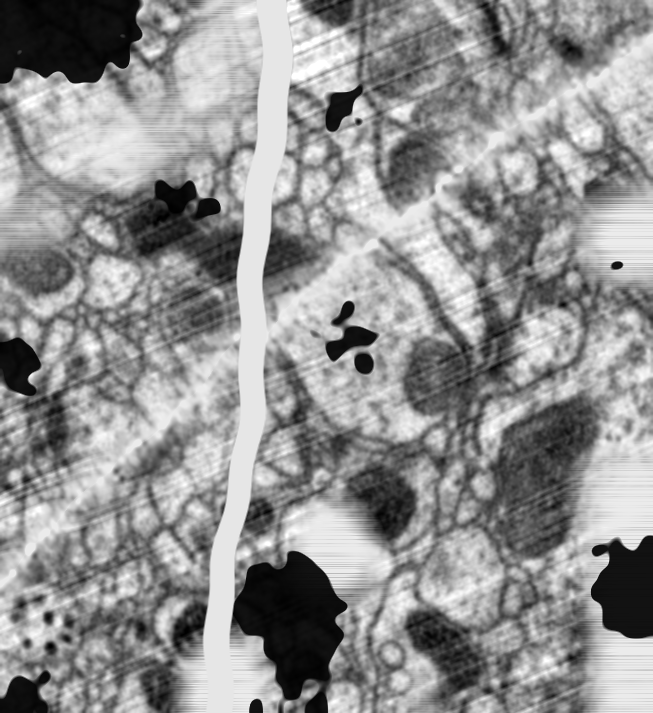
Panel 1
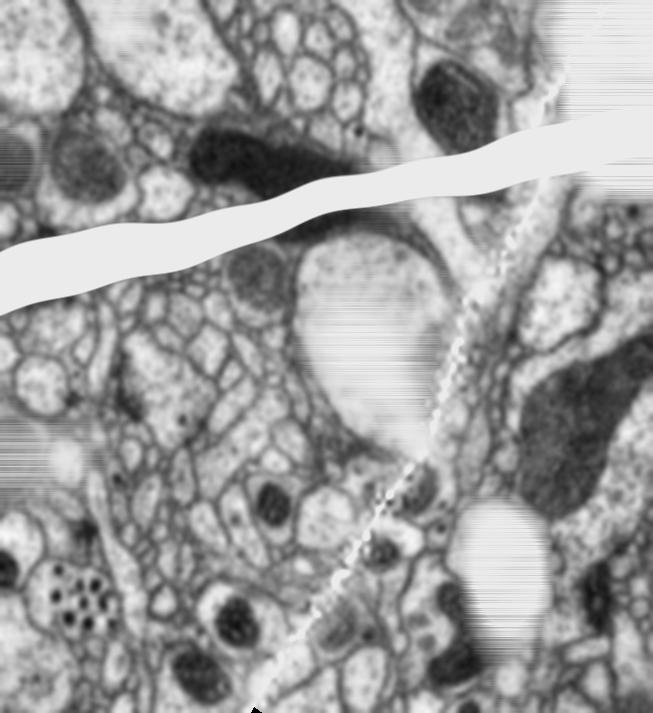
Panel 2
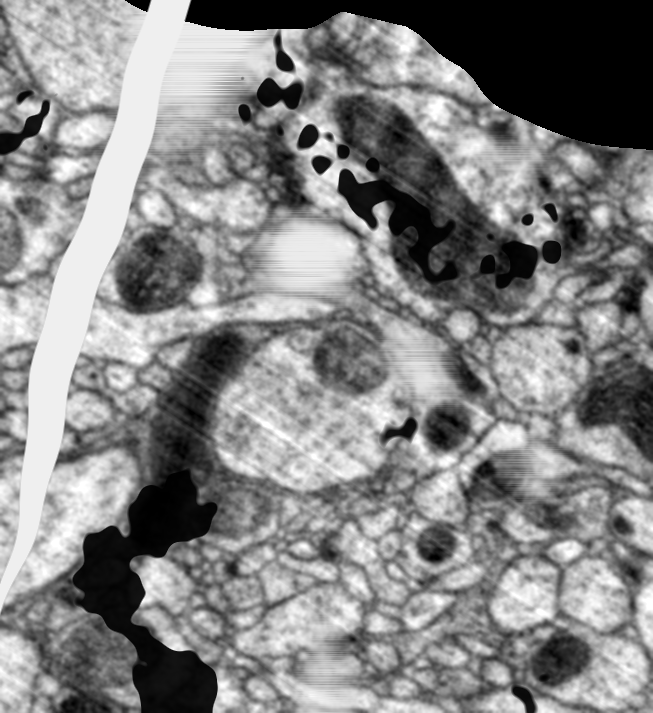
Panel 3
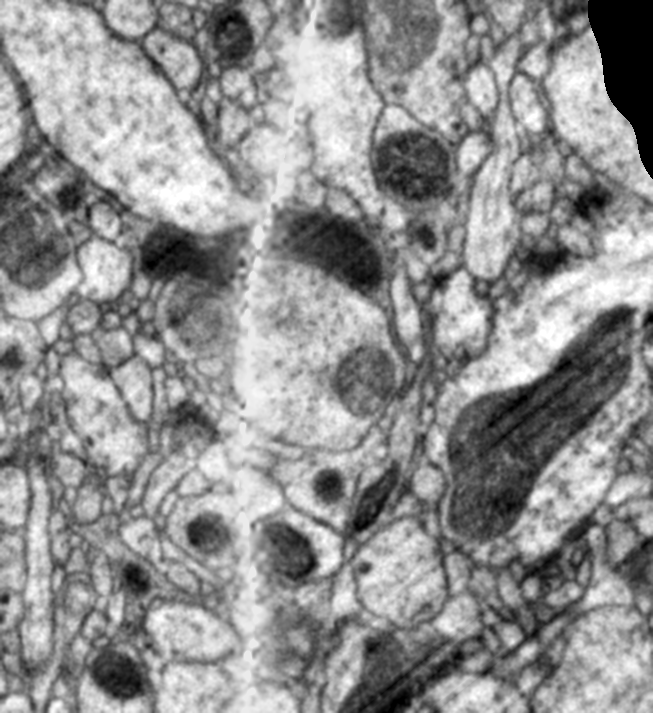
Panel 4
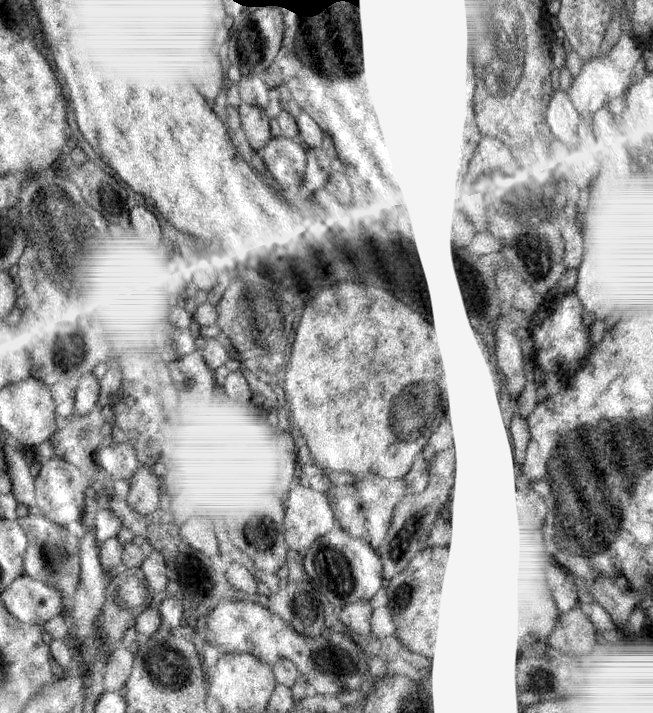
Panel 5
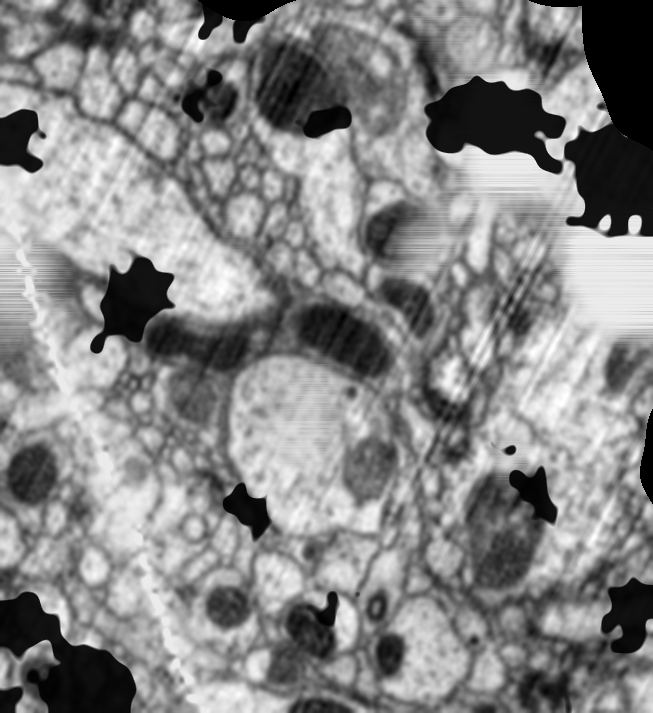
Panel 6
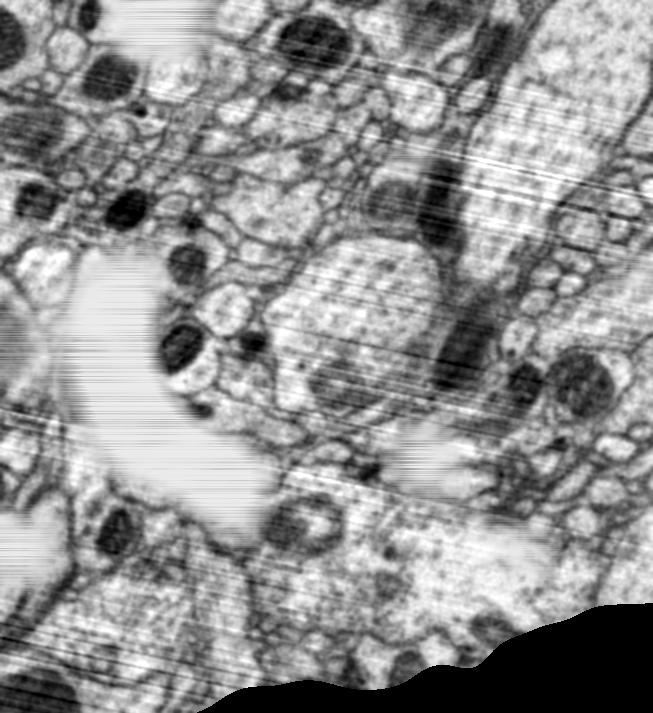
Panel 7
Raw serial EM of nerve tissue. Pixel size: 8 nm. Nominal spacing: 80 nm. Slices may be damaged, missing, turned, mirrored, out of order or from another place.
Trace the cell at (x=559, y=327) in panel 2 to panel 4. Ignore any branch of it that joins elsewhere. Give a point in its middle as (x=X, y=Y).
(x=461, y=327)

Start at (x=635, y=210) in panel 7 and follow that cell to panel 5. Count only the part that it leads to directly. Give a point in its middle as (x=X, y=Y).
(x=256, y=123)

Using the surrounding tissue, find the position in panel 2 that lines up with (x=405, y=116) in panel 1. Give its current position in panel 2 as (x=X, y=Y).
(x=437, y=31)

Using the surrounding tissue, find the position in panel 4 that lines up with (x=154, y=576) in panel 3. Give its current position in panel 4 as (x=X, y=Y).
(x=113, y=262)

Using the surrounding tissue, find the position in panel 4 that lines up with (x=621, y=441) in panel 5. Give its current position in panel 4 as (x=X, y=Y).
(x=528, y=412)

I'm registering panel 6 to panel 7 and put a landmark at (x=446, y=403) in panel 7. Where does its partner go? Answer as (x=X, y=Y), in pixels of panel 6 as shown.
(x=398, y=367)

